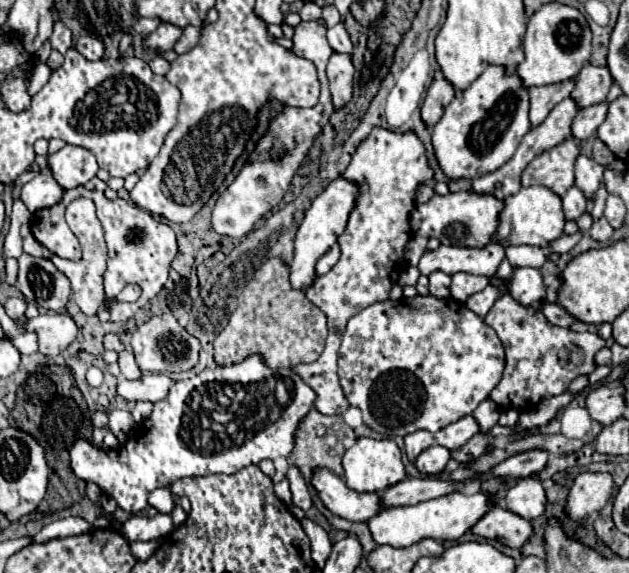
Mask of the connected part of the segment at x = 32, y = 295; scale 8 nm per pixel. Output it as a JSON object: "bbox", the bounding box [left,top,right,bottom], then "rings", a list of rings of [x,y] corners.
{"bbox":[16,255,72,311],"rings":[[[22,255],[18,259],[20,271],[16,287],[28,303],[36,303],[46,311],[60,311],[66,307],[72,289],[64,273],[60,273],[50,259]]]}

